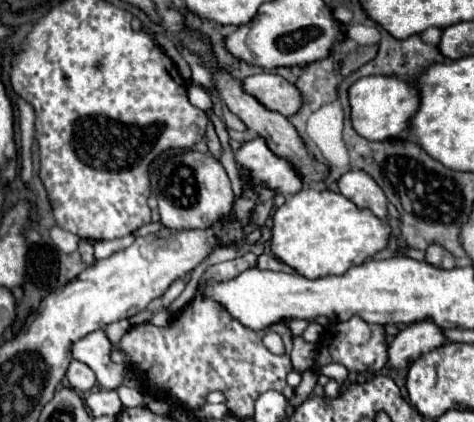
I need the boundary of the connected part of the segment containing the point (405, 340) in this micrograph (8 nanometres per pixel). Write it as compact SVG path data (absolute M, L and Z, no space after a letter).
M416 321L396 335L388 347L388 367L406 367L406 363L416 361L424 353L430 353L446 345L442 329L434 321Z

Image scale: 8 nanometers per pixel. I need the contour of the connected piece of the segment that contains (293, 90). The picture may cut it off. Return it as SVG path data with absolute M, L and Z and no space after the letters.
M258 73L246 77L242 81L242 87L246 93L254 95L264 107L278 111L284 117L292 117L302 107L302 93L298 93L298 87L286 81L282 75Z

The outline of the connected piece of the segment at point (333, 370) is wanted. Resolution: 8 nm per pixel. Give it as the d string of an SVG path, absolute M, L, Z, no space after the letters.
M338 363L322 365L322 367L318 367L318 371L320 371L320 373L324 373L324 375L328 375L330 379L336 379L338 383L344 383L344 381L346 381L346 377L348 377L346 367L344 367L344 365L338 365Z

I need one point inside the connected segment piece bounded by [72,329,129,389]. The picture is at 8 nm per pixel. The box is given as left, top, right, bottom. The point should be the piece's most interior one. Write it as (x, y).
(94, 349)

